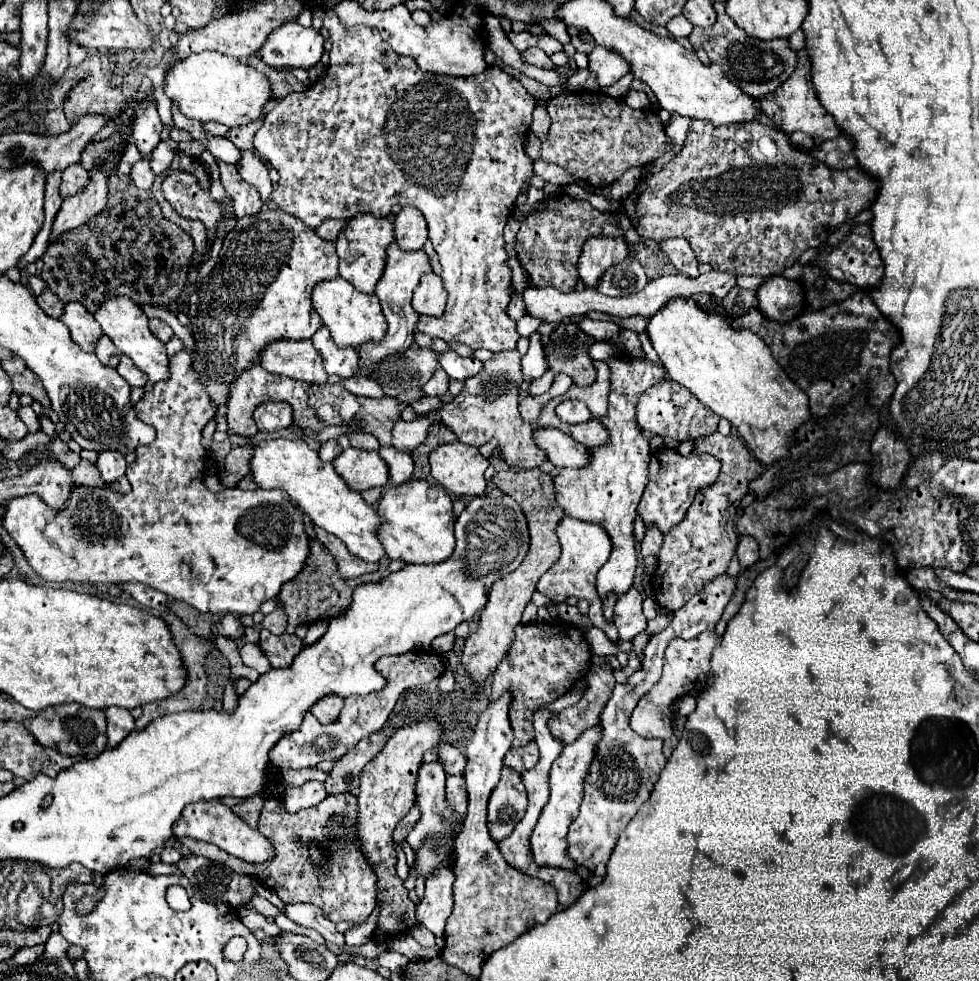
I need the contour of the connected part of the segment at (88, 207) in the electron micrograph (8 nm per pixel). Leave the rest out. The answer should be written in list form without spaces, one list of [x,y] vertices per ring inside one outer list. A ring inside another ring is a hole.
[[[94,172],[94,176],[90,176],[90,184],[86,192],[64,198],[62,208],[58,210],[54,224],[52,224],[50,242],[58,240],[58,236],[62,236],[64,232],[70,232],[86,224],[92,216],[96,216],[106,206],[106,200],[108,200],[106,180],[108,176],[102,176],[102,172]]]

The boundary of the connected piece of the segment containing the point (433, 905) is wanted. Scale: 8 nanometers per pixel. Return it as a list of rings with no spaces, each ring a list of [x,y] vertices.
[[[442,868],[438,876],[426,880],[426,892],[416,908],[416,920],[426,926],[436,938],[442,938],[446,920],[452,912],[452,884],[454,872],[450,868]]]

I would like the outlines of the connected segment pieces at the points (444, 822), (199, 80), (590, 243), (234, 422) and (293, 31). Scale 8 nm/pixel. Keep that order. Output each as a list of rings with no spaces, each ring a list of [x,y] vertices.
[[[440,762],[422,764],[416,782],[416,804],[420,808],[420,820],[408,834],[406,842],[416,850],[426,838],[438,838],[444,832],[458,830],[460,822],[454,820],[450,806],[444,800],[446,772]]]
[[[198,52],[190,54],[186,60],[174,62],[166,70],[164,92],[184,116],[200,122],[214,120],[230,128],[260,118],[266,100],[272,98],[270,82],[262,72],[234,60],[234,56],[224,56],[218,52]]]
[[[596,236],[586,240],[582,256],[576,264],[580,282],[584,288],[596,290],[602,274],[606,268],[622,262],[628,256],[628,246],[624,238],[610,238],[610,236]]]
[[[260,364],[242,372],[238,382],[230,388],[228,398],[228,428],[242,436],[256,434],[252,412],[264,400],[282,400],[286,396],[286,384],[280,376],[266,372]]]
[[[286,22],[268,36],[260,52],[268,66],[308,70],[322,58],[324,38],[314,26],[304,28],[298,22]]]

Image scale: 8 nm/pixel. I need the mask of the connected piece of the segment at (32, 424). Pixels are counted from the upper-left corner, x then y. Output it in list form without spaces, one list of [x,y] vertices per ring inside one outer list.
[[[22,406],[22,408],[18,410],[18,416],[20,416],[22,422],[28,426],[30,432],[38,432],[38,416],[36,416],[36,412],[34,412],[30,406]]]

